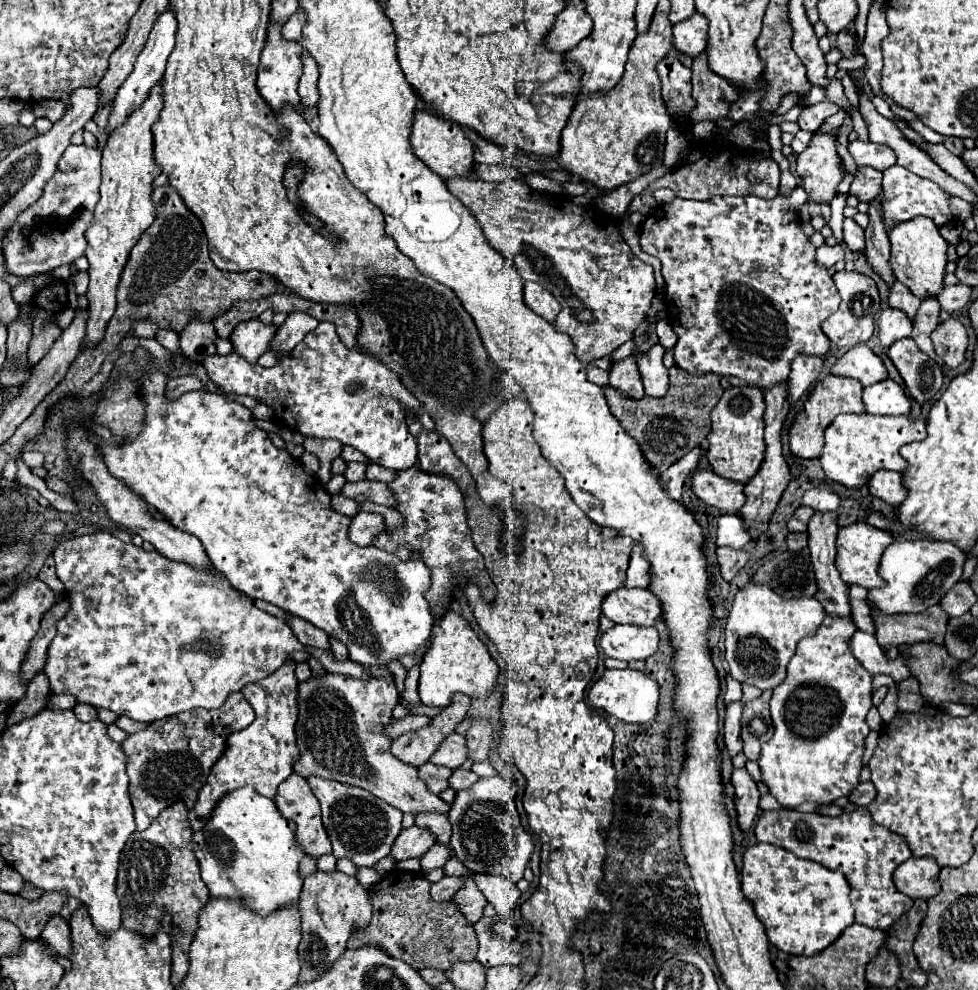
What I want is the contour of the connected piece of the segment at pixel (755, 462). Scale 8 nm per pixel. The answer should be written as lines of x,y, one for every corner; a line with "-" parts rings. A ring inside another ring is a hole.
730,387
712,409
712,431
708,435
708,461
720,477
748,483
764,459
764,393
758,387

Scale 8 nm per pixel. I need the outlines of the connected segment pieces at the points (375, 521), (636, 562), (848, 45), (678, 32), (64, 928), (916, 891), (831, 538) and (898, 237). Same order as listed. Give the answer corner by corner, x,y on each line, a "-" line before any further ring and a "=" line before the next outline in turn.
358,513
352,517
348,527
348,539
360,547
366,547
372,543
372,539
378,535
378,531
384,527
384,517
378,513
=
640,545
632,549
630,557
630,567
628,567
628,577
626,577
626,587
646,587
650,581
650,567
640,555
=
846,27
844,31
840,31
836,35
836,49
842,53
842,57
852,59
852,57
856,57
860,53
858,47
856,47
856,41
858,41
856,29
854,27
=
694,13
692,17
674,25
674,47
682,53
696,57
708,45
708,21
=
54,915
50,917
50,921
46,923
42,935
42,939
48,941
48,945
60,955
60,957
70,957
72,955
72,939
70,939
70,927
68,923
60,917
60,915
=
910,857
894,871
894,883
912,899
928,899
940,891
938,871
932,857
=
816,511
814,517
808,523
808,547
810,547
812,567
814,567
814,575
816,575
816,583
818,583
818,591
816,591
814,597
824,605
824,609
828,611
830,617
850,617
852,619
850,591
848,591
848,585
840,579
838,569
834,565
834,559
836,559
836,533
838,533
836,511
828,511
828,513
=
914,217
912,221
904,221
900,225
892,225
888,231
892,255
890,255
890,267
894,271
894,277
904,283
916,297
936,295
942,289
944,279
944,267
948,263
946,249
948,243
942,239
936,223
928,217

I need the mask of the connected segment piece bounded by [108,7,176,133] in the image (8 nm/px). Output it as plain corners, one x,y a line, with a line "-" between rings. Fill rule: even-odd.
168,7
164,9
164,13
160,13
160,17
156,19
156,25
152,27
152,33
148,35
148,41
140,53
140,57
136,59
136,65
134,65
134,71
128,75
128,79
120,85
118,93
116,93
116,99
114,99
114,111
112,111
112,117
108,121
108,133
112,129
116,129
118,125
124,123
124,119
140,105
144,103
144,99
148,97
148,91
150,87
162,79
164,75
164,69
166,69
166,59
168,55
172,53
174,49
174,33
176,33
176,15
174,15
174,9

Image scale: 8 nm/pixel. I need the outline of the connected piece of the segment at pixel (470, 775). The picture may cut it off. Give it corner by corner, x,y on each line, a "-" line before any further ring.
454,769
452,771
452,777
448,779
448,785
454,789
454,791
460,791
460,789
468,789
470,785
474,785
478,779
478,775
474,771
466,771
466,769

